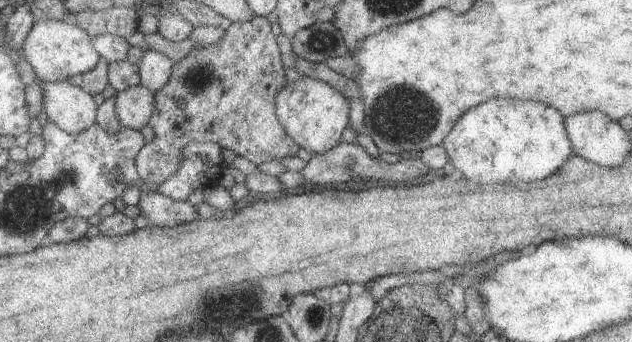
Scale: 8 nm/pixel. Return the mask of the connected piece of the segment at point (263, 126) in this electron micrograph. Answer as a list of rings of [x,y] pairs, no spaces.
[[[256,16],[252,21],[234,22],[222,39],[210,45],[196,45],[188,57],[175,63],[168,85],[156,93],[158,105],[150,123],[155,138],[146,143],[137,158],[142,180],[150,185],[175,180],[184,163],[184,149],[190,147],[190,143],[219,144],[255,165],[297,155],[300,147],[277,115],[277,97],[290,81],[286,80],[287,68],[282,64],[282,51],[276,37],[272,23],[265,16]]]

